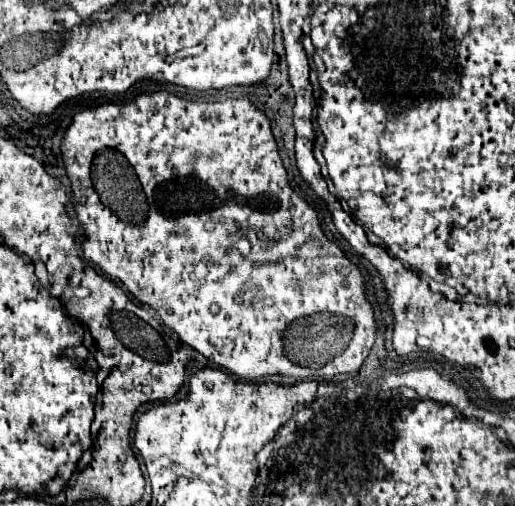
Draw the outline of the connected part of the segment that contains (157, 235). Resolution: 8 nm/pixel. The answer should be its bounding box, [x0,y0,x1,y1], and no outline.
[61,92,377,380]

